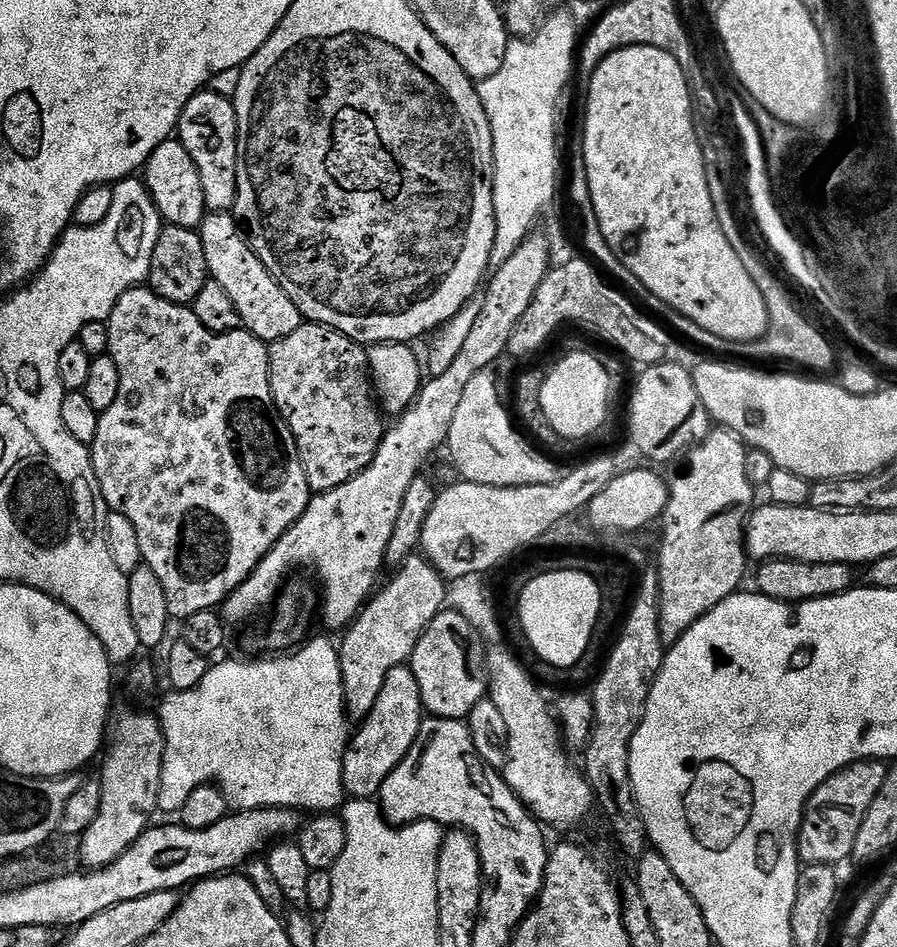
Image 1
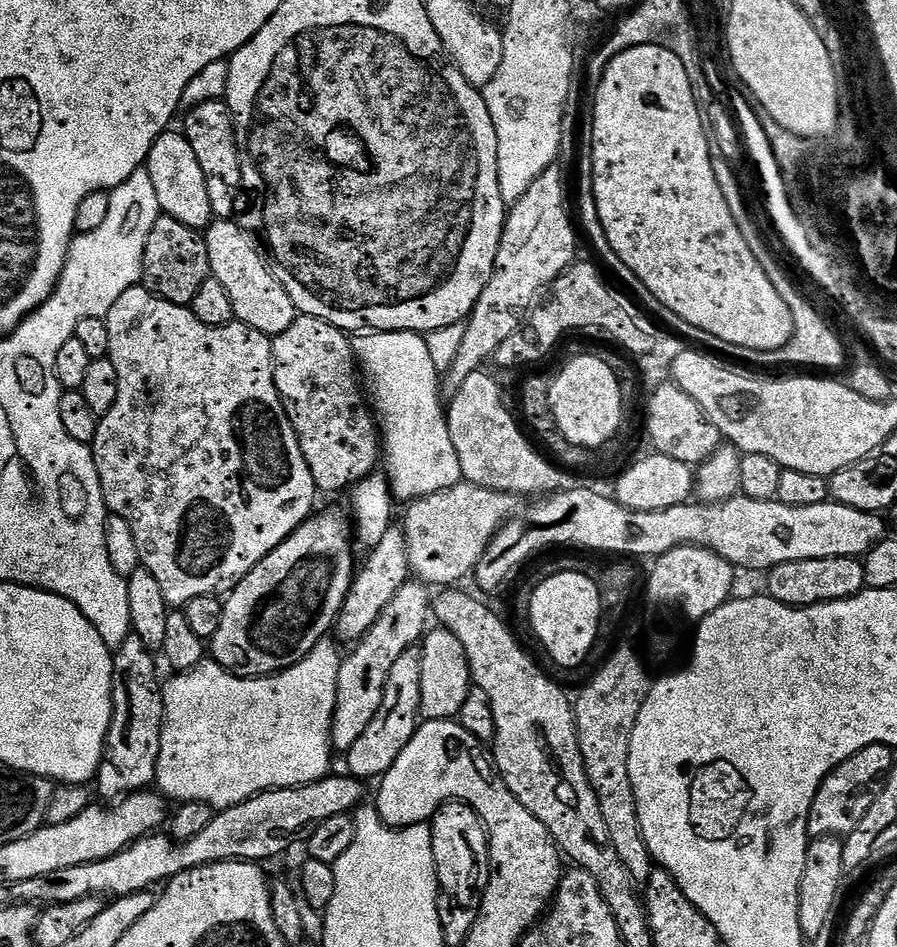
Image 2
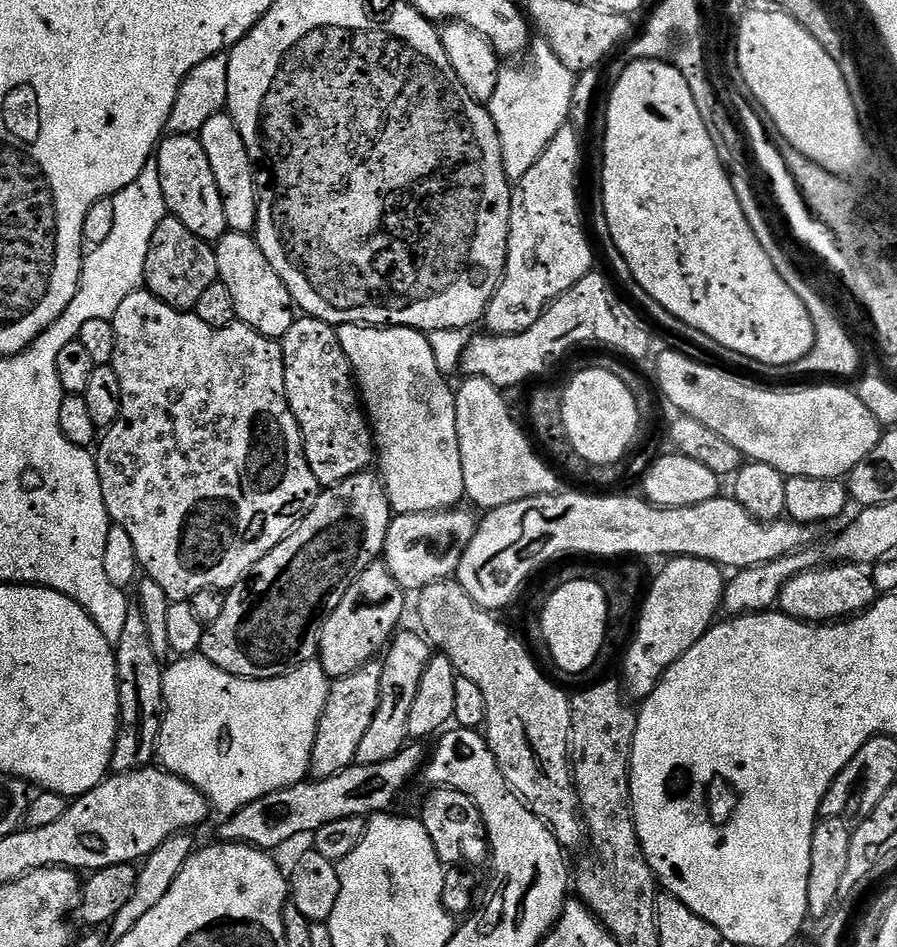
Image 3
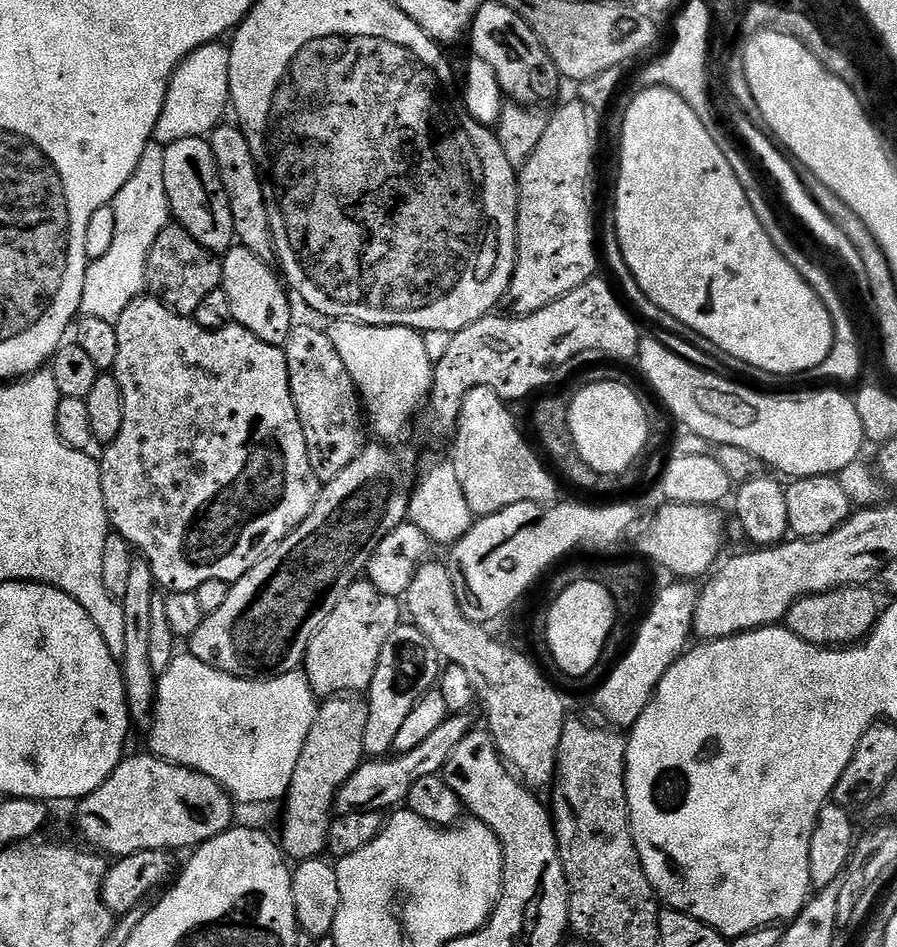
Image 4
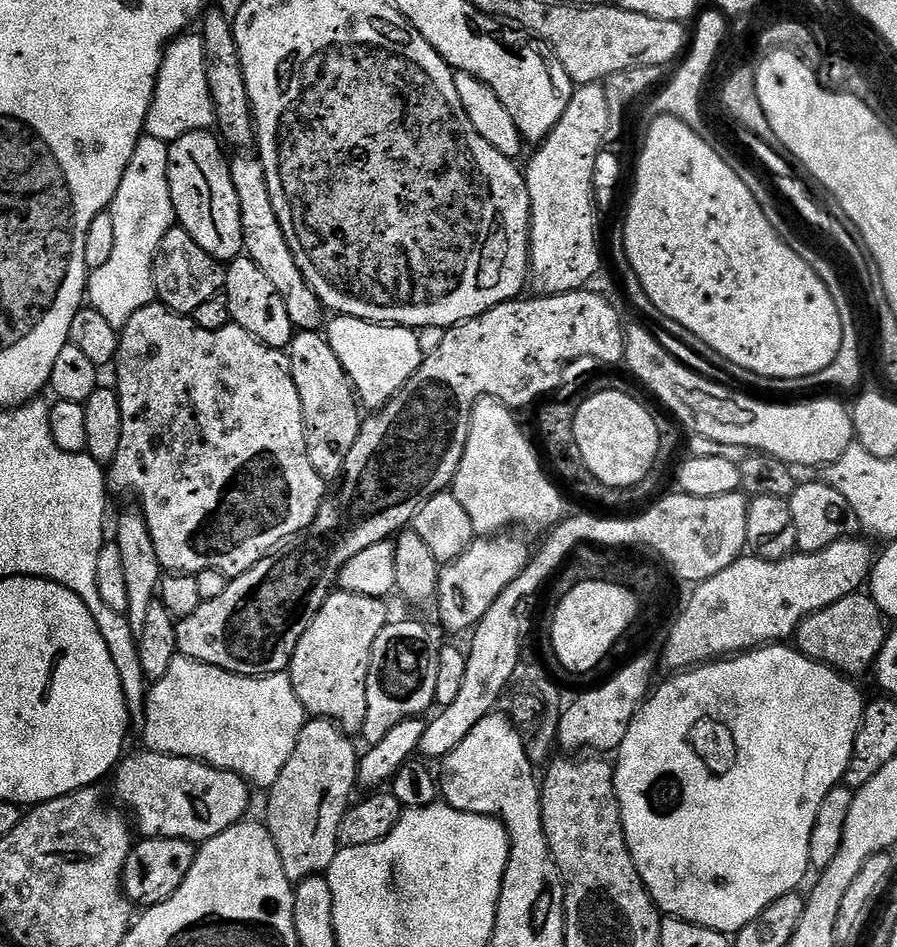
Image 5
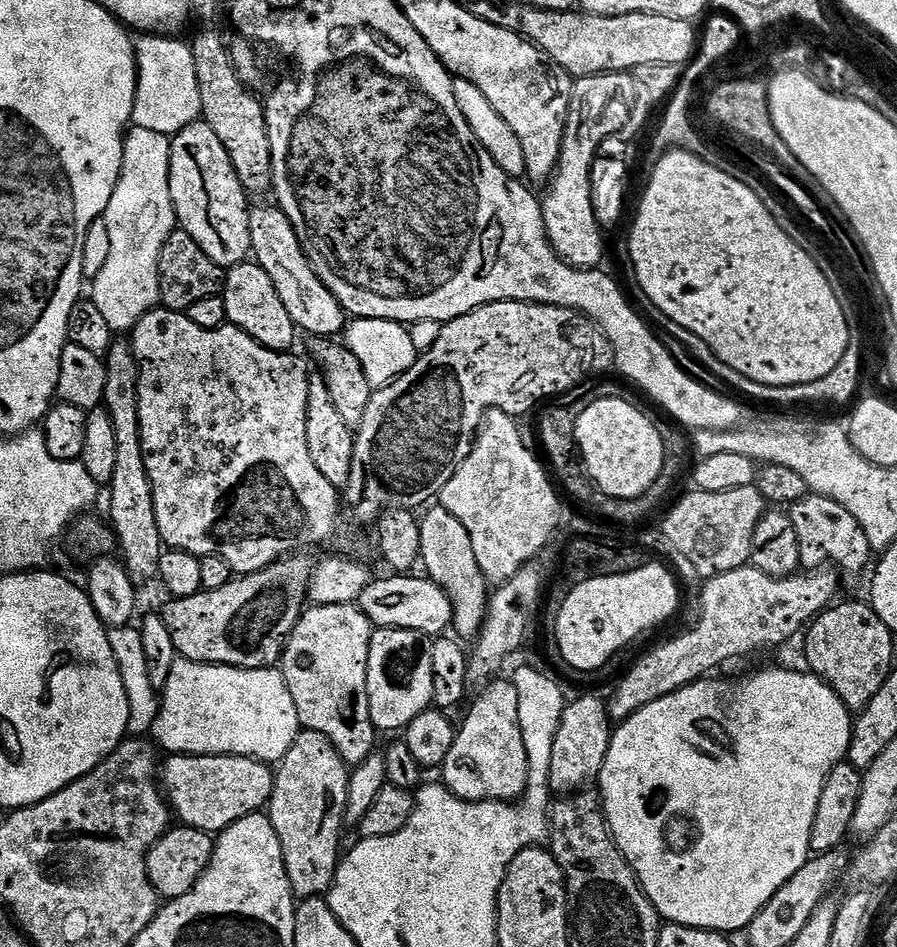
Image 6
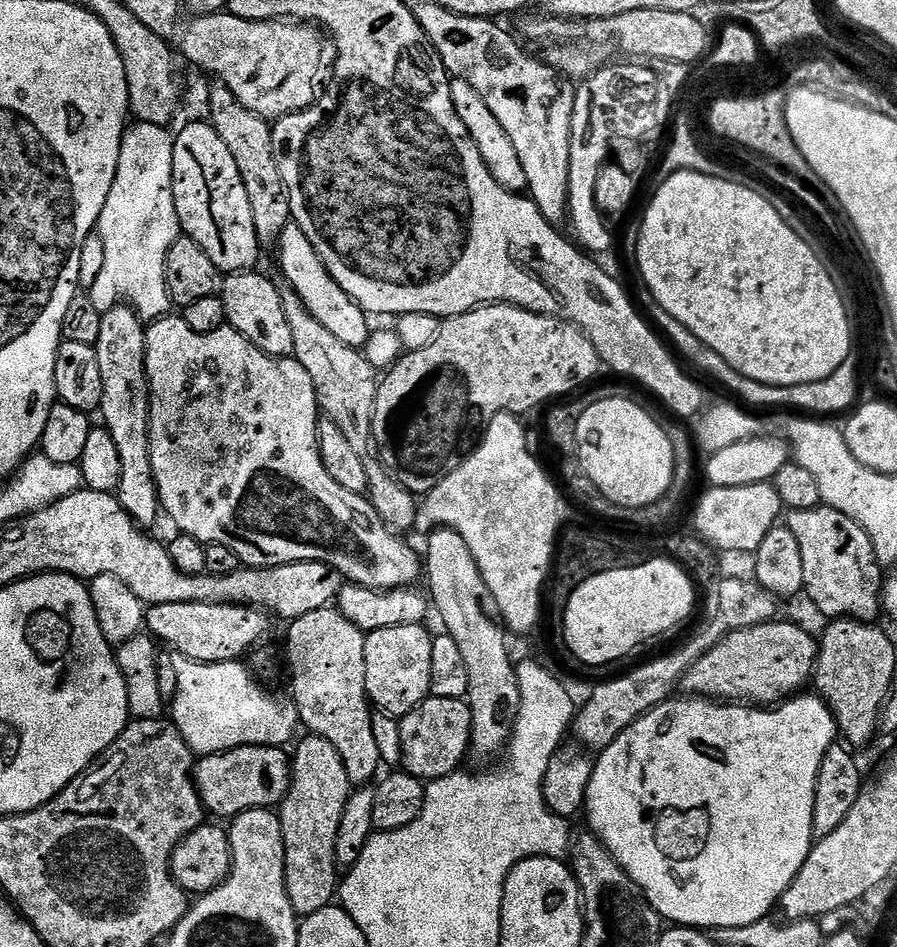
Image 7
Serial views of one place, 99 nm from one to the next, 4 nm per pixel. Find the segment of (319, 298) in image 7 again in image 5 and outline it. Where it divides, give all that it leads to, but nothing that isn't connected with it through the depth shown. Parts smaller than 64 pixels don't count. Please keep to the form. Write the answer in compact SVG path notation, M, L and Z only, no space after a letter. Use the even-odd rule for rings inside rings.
M236 154L231 157L232 181L238 194L238 206L242 214L242 234L244 235L244 252L270 278L270 282L282 294L286 302L286 314L290 314L293 329L301 332L317 331L325 323L326 309L321 304L318 294L306 282L290 254L290 246L282 234L278 214L274 214L274 202L270 202L270 190L266 186L266 174L259 159L252 154Z

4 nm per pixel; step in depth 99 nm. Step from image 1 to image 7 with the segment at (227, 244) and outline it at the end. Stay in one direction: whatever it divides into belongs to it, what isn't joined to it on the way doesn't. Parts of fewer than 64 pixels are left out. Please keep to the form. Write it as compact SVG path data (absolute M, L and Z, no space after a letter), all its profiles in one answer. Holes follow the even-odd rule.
M256 270L234 272L225 275L222 295L228 324L235 332L246 337L267 356L292 356L294 337L290 334L290 325L286 323L286 310L282 310L282 298L277 281L259 276Z

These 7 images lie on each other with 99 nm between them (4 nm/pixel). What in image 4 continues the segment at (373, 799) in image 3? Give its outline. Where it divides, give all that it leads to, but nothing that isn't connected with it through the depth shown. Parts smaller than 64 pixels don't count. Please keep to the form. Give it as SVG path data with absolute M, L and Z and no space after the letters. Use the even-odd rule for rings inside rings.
M452 714L447 720L442 721L426 738L422 738L419 746L414 750L389 755L387 758L372 758L360 765L346 778L344 785L336 791L335 811L339 815L354 814L355 812L379 812L395 809L407 801L410 786L418 782L418 778L440 776L444 771L450 754L466 738L470 731L467 715Z

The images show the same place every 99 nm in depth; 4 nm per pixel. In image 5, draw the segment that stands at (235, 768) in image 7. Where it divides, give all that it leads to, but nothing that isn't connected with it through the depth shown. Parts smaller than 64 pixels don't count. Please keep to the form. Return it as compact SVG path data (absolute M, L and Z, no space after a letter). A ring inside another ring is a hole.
M140 750L137 756L125 755L115 769L115 776L116 796L121 800L119 803L134 817L135 827L138 829L139 835L144 838L161 836L162 838L178 838L193 842L209 840L222 834L222 830L241 823L247 817L244 815L247 814L248 803L252 800L251 794L248 793L250 791L248 781L238 774L227 772L221 768L211 768L200 760L167 756L161 752Z

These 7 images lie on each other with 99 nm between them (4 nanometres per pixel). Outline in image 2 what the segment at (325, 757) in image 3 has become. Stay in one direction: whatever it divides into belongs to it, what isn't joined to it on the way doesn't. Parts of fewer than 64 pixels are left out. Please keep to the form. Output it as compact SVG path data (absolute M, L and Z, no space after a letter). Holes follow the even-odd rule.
M378 617L367 634L353 647L356 649L348 657L340 660L338 694L334 698L334 707L330 717L332 746L337 753L347 754L350 746L354 746L354 742L366 730L366 726L370 726L374 714L378 714L378 706L382 706L390 666L394 666L394 662L402 658L405 650L413 647L421 639L416 632L412 632L412 628L424 627L421 626L420 620L404 620L400 628L404 628L408 636L404 636L404 632L400 632L400 636L392 636L392 632L396 632L396 624L392 624L392 620L382 620Z

